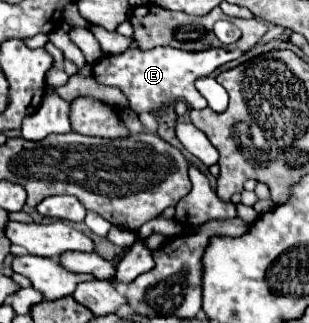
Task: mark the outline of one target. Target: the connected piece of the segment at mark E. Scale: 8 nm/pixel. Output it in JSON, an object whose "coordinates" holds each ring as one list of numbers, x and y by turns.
{"coordinates":[[131,47,125,53,119,55,105,55,101,57,95,65,93,65,93,77,103,83,103,85,113,85,119,87,125,97,129,99,129,105,135,113,157,113,159,109,163,109,165,103,175,101,175,99,183,99,191,109,205,109,207,101,201,99,201,93,195,89,195,79,199,77,207,77,211,75,215,69,219,69,221,65,239,59,243,55,243,51,239,49,207,49,207,51,199,51,199,53,189,53,189,51,181,51,181,49,173,49,173,47,155,47,149,51]]}

